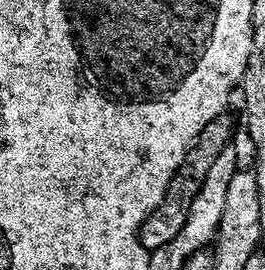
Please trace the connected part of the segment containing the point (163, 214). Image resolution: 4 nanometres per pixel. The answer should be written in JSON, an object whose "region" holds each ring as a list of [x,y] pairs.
{"region":[[[230,113],[212,117],[212,121],[204,125],[204,129],[198,135],[198,142],[187,151],[185,161],[172,177],[164,201],[140,225],[138,240],[146,251],[152,252],[167,244],[184,228],[185,222],[188,221],[188,209],[192,205],[192,199],[196,197],[196,193],[200,193],[200,185],[204,185],[204,177],[208,177],[208,169],[212,169],[216,157],[220,157],[220,153],[224,153],[224,149],[231,146],[233,139],[230,138],[233,135],[234,119]]]}

